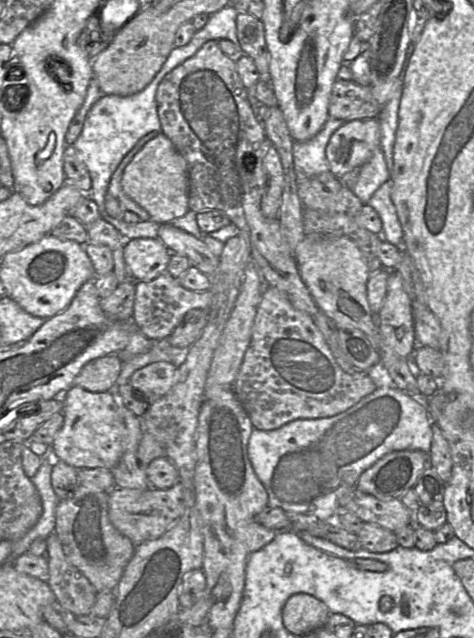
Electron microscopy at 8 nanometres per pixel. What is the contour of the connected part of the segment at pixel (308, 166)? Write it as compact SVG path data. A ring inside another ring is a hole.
M328 118L321 130L307 141L293 142L293 159L296 175L299 177L316 177L330 172L326 159L328 141L346 121Z

